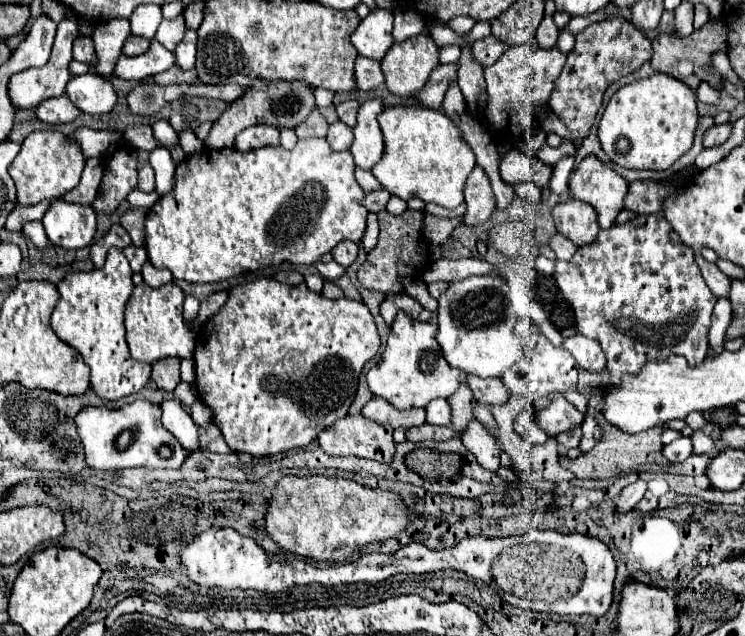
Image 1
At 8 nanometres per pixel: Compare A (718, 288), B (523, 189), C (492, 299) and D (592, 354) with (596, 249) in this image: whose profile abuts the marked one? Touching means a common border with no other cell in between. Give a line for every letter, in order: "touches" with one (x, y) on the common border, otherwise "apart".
A: touches (703, 278)
B: apart
C: apart
D: touches (599, 346)

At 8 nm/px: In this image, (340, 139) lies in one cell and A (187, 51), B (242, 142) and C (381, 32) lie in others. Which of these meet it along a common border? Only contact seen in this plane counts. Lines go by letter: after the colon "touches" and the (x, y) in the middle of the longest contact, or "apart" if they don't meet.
A: apart
B: apart
C: apart

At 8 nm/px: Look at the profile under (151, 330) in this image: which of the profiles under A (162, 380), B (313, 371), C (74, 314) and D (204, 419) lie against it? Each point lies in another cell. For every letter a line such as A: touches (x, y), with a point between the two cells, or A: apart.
A: touches (166, 358)
B: touches (195, 346)
C: touches (125, 335)
D: apart

